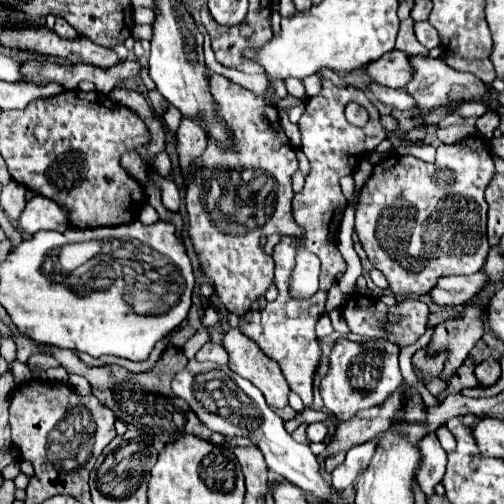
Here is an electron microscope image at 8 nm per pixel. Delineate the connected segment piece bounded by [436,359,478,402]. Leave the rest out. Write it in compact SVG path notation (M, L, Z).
M466 359L466 363L454 373L454 377L448 381L448 387L446 391L437 395L436 398L439 401L443 401L450 394L457 394L466 389L466 387L474 387L478 381L474 377L474 363L470 359Z

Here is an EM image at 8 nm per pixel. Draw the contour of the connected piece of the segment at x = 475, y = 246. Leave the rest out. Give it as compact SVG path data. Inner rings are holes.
M464 139L454 145L440 145L434 163L420 161L414 155L390 155L374 165L372 177L364 183L356 207L356 233L370 263L386 275L390 291L396 297L428 295L440 277L472 275L484 267L490 251L484 189L494 177L494 161L488 143L480 139L474 141Z

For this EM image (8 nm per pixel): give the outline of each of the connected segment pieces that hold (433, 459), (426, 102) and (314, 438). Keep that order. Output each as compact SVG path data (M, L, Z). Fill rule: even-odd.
M428 433L418 443L418 451L422 451L422 467L418 467L418 485L426 495L434 493L434 485L442 481L446 469L446 451L440 447L436 433Z
M410 57L412 67L416 69L416 75L412 77L412 81L404 87L416 101L418 109L436 109L442 105L450 105L454 101L462 101L462 99L476 99L482 97L486 93L484 83L474 77L472 73L460 73L450 69L442 59L432 59L432 57Z
M318 421L318 423L308 425L306 435L308 435L308 441L312 441L312 443L324 441L324 439L326 439L326 435L328 435L328 425L326 425L326 421Z

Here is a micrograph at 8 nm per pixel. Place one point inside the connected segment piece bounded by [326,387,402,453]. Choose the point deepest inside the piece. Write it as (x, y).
(373, 421)

